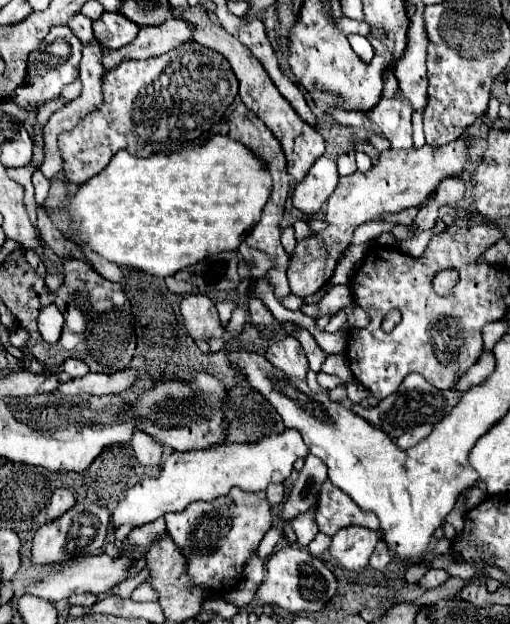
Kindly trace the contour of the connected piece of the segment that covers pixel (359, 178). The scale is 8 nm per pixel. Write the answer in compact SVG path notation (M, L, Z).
M462 139L452 145L444 145L444 149L430 149L424 145L422 149L412 149L412 153L400 151L382 151L378 159L372 161L372 167L362 173L356 171L350 177L340 177L336 191L328 199L328 207L324 213L326 229L312 233L310 237L296 243L296 249L290 257L288 265L288 281L294 295L308 297L326 285L342 259L344 251L352 241L352 233L356 227L368 221L382 221L386 213L398 213L406 207L420 205L442 179L458 175L466 165L466 143Z

